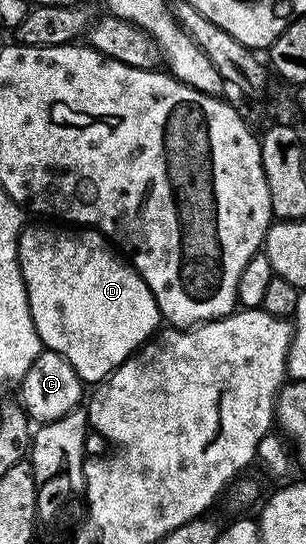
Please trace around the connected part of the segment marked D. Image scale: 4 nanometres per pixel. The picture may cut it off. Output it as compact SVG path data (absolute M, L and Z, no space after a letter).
M90 226L76 231L80 232L23 227L18 238L18 265L26 287L30 317L43 345L63 356L83 382L94 386L115 372L129 356L145 345L142 343L146 339L147 343L159 331L160 313L156 298L146 283L117 251L114 253L110 249L109 239Z

